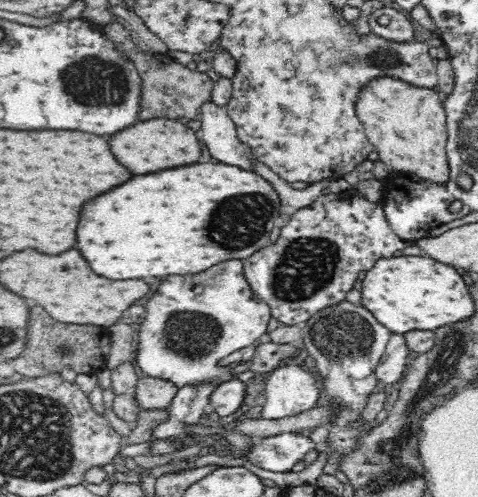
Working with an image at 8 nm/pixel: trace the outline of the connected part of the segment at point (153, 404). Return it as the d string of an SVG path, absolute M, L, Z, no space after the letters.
M142 377L134 393L142 410L164 410L171 406L178 391L179 388L166 379Z

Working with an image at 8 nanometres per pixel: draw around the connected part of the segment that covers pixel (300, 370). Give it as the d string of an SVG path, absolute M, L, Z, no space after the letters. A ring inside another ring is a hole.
M294 358L292 362L286 362L273 371L270 376L266 377L264 389L265 404L262 410L262 418L266 420L278 420L284 417L296 416L315 408L316 403L320 400L322 390L318 388L318 382L314 374L305 366L305 358Z

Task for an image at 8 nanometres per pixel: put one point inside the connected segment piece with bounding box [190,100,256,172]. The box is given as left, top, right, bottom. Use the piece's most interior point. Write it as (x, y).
(219, 133)

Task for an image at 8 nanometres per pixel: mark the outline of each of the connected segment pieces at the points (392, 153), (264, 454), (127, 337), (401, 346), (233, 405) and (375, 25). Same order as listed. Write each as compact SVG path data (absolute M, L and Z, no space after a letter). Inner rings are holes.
M390 76L376 77L365 86L366 88L360 89L355 109L359 121L364 125L368 140L375 147L375 156L394 171L406 171L420 179L432 181L436 185L446 184L450 178L446 154L448 138L446 111L437 90L417 87Z
M282 432L253 445L244 458L246 462L270 472L288 472L314 449L319 450L320 445L309 437L298 432Z
M121 320L109 326L108 330L111 348L109 349L105 366L109 370L112 370L119 364L122 364L122 362L132 361L134 359L132 353L134 330L132 330L129 324L123 323Z
M392 333L384 354L375 368L375 378L386 384L399 382L403 378L404 370L406 370L408 354L413 356L406 345L404 335Z
M237 378L221 382L209 396L209 405L220 417L227 417L241 408L244 401L245 382Z
M385 6L380 9L374 10L370 16L368 16L368 22L370 23L371 32L391 40L392 42L408 42L414 38L414 28L406 14L395 6ZM387 14L390 17L390 22L387 25L380 25L377 18Z

